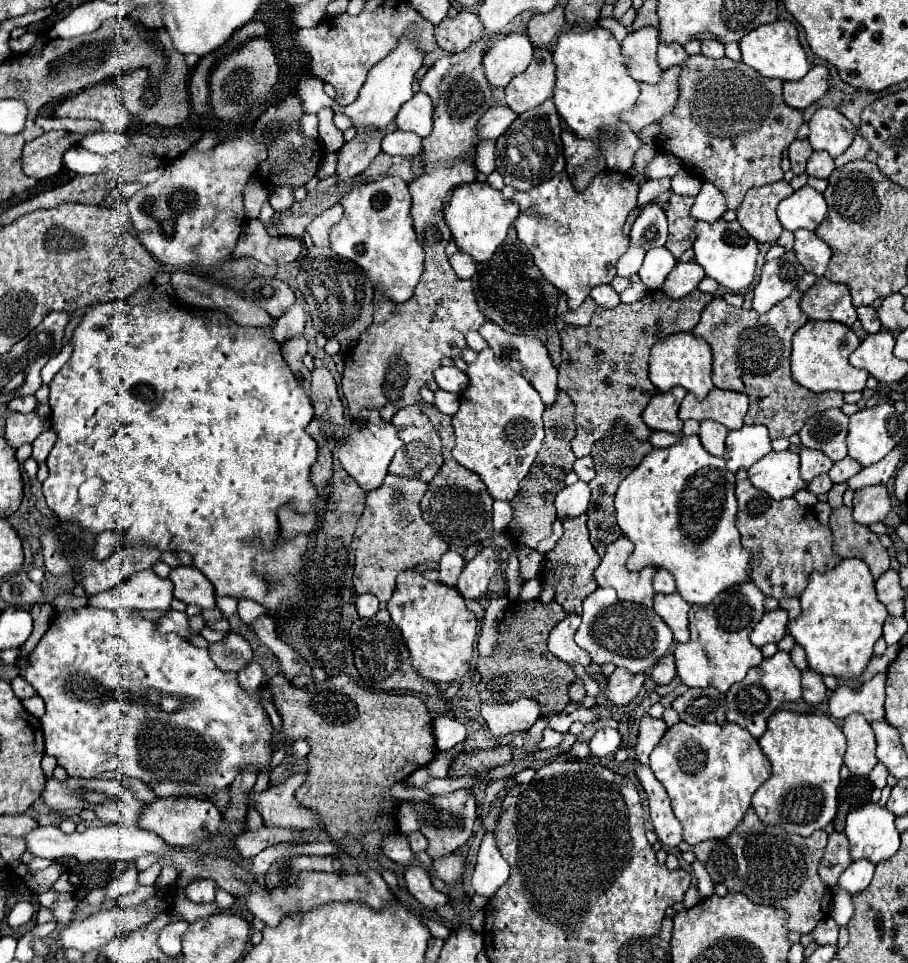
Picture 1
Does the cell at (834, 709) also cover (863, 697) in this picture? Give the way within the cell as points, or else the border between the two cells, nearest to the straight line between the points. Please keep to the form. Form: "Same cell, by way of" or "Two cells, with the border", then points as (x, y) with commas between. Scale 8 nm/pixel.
Same cell, by way of (849, 705)

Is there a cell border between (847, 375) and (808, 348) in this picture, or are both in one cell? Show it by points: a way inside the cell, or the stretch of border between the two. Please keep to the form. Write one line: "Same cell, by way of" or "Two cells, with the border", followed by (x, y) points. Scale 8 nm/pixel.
Same cell, by way of (827, 354)

